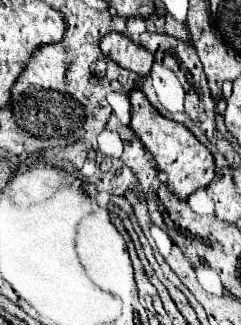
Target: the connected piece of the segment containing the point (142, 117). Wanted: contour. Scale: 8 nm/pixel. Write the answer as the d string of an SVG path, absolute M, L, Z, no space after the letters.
M133 89L129 93L129 99L131 99L131 129L135 131L139 141L147 147L147 151L151 151L157 167L167 175L167 183L173 189L175 197L185 201L193 191L205 189L215 175L215 161L209 149L201 145L187 127L171 119L165 119L139 89Z

